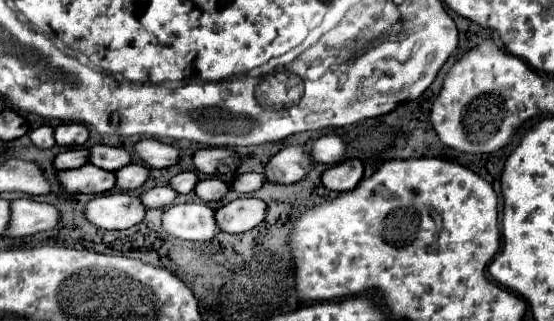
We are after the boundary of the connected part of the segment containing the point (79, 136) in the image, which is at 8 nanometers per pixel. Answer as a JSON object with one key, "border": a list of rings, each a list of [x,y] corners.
{"border":[[[62,123],[56,127],[54,137],[62,147],[80,147],[88,141],[88,127],[82,123]]]}

